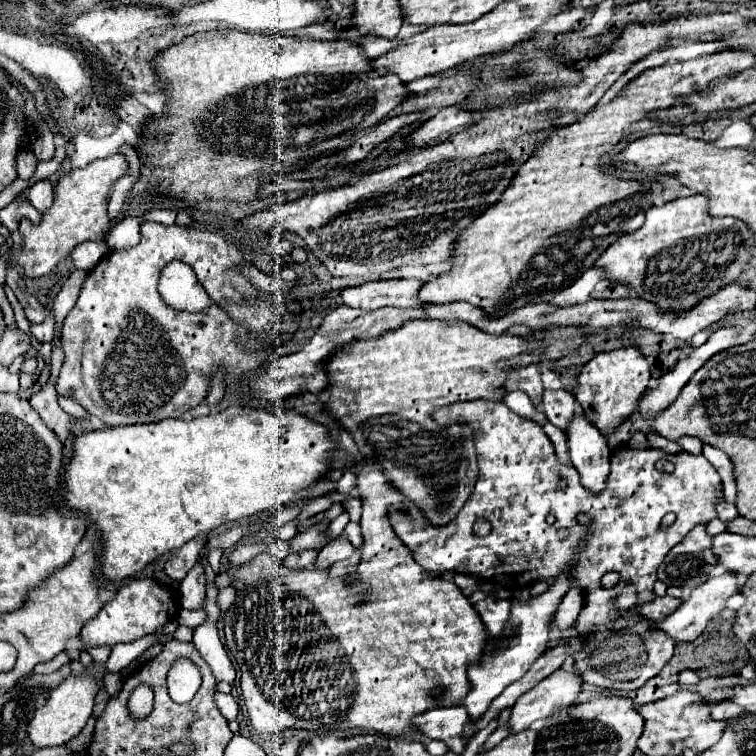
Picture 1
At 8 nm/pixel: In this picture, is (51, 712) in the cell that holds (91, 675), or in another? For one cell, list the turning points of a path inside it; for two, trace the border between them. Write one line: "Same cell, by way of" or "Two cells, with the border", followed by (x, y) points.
Same cell, by way of (73, 697)

